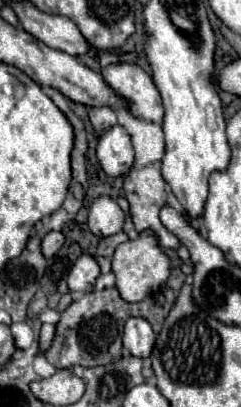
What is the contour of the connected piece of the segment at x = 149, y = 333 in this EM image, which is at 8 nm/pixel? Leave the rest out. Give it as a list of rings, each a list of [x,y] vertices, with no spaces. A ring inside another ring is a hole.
[[[129,319],[125,323],[125,331],[123,331],[123,345],[127,351],[131,351],[131,355],[145,359],[151,355],[153,345],[155,345],[155,333],[149,325],[147,319]]]

